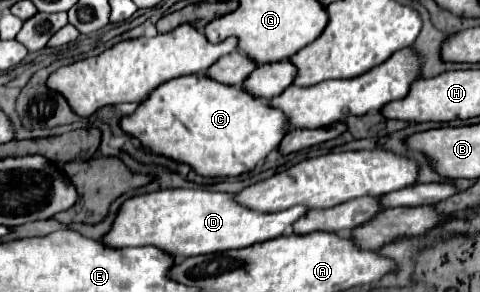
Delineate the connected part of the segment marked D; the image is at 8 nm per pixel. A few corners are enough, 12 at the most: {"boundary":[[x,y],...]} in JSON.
{"boundary":[[162,189],[126,199],[100,241],[176,259],[290,231],[296,205],[258,213],[230,193]]}

